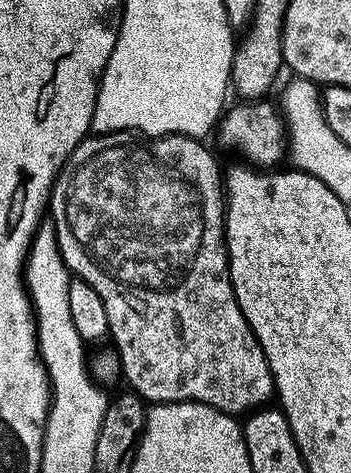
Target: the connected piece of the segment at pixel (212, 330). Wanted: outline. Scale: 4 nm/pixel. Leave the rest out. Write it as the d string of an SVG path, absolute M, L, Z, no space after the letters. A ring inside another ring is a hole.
M115 133L111 136L88 137L78 147L75 160L70 161L60 172L51 192L49 214L51 218L59 214L59 198L69 198L69 222L64 223L60 231L65 242L60 243L59 248L72 277L78 278L82 272L111 272L111 276L115 276L115 292L119 292L119 312L115 312L115 308L107 308L107 317L111 323L109 336L110 339L115 339L114 347L121 363L121 372L125 380L127 376L128 382L131 383L130 391L152 405L207 404L227 416L243 418L256 410L268 407L276 399L277 393L269 362L233 294L227 296L227 332L223 329L223 284L225 288L225 277L230 275L226 225L210 221L209 196L213 192L215 204L226 207L225 176L219 165L209 164L211 152L205 147L207 146L202 141L189 139L187 136L148 138L134 133Z

